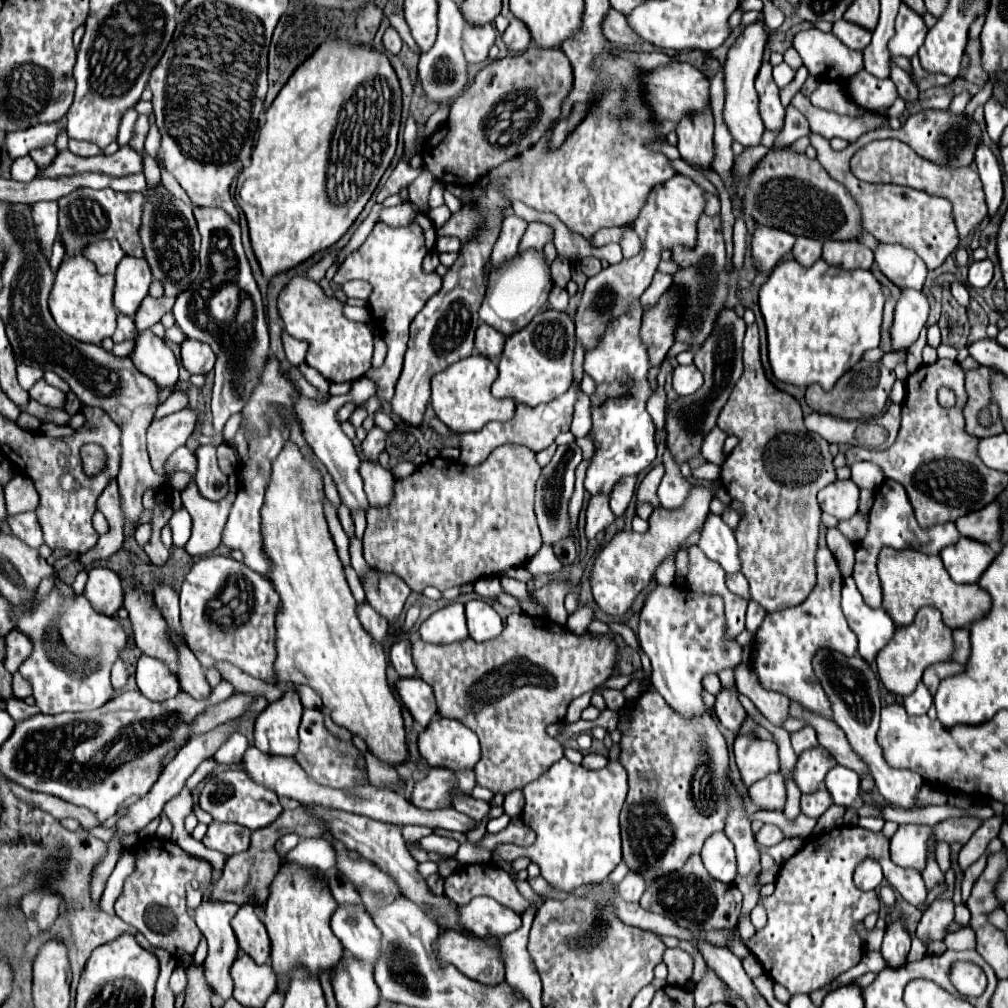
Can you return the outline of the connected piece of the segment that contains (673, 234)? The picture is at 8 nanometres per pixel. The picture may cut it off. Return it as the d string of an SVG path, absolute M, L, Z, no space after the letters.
M674 174L670 180L652 188L646 206L640 210L640 216L634 220L634 230L643 244L642 252L634 258L622 260L620 264L608 266L600 274L586 280L582 302L576 310L576 334L586 350L594 348L596 338L606 328L606 322L626 312L630 302L642 296L642 292L650 286L662 250L672 250L674 246L688 246L688 248L696 246L696 224L706 204L704 194L706 190L684 174Z

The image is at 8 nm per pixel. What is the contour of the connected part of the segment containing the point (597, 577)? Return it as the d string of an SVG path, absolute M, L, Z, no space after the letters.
M694 484L690 488L690 498L686 498L686 504L674 508L674 510L664 510L656 508L650 516L650 528L646 534L636 534L636 532L618 532L598 554L592 570L592 594L596 604L600 606L602 612L606 614L624 614L634 598L652 582L654 570L660 566L660 562L678 546L682 544L696 528L702 526L706 520L706 514L710 512L710 500L714 498L714 488Z

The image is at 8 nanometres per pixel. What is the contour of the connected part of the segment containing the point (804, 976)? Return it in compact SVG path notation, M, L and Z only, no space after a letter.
M842 826L842 828L836 828L824 836L812 836L808 840L808 844L804 846L804 850L800 850L798 854L794 854L790 860L786 860L778 872L778 878L776 878L776 890L772 896L768 898L762 898L760 904L768 910L768 922L764 928L756 930L752 938L743 940L737 932L737 927L730 928L730 930L716 930L716 932L698 932L698 930L688 930L688 928L680 928L674 920L662 916L662 914L654 914L654 912L648 912L644 910L638 902L622 902L620 898L614 900L614 906L616 906L616 912L618 916L626 922L626 924L632 924L632 926L638 926L642 930L650 930L654 934L660 934L660 936L674 936L678 940L690 940L690 934L698 934L698 938L706 938L706 942L714 942L714 946L728 948L730 946L730 940L734 938L734 935L739 936L740 941L756 958L758 962L762 964L764 972L778 984L782 984L790 994L810 994L812 990L832 982L838 974L850 970L852 966L856 966L862 958L862 940L860 936L854 932L854 924L864 920L870 912L878 912L878 894L876 892L862 892L854 886L852 882L852 874L854 874L854 868L864 860L864 858L872 858L872 860L878 860L882 868L886 870L894 870L894 872L904 872L908 870L908 902L914 904L920 912L926 910L926 886L924 886L924 880L922 876L916 872L916 870L910 870L910 868L900 868L896 866L892 860L890 860L890 850L888 850L888 838L882 834L882 832L870 832L870 830L864 830L860 826Z

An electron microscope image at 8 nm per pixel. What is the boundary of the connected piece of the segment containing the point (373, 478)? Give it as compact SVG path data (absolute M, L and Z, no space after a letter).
M360 462L358 472L362 474L368 502L372 506L386 506L392 498L392 484L394 484L392 474L380 464L372 464L372 462Z

